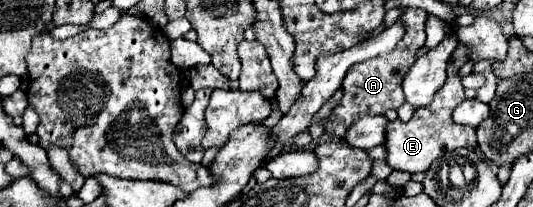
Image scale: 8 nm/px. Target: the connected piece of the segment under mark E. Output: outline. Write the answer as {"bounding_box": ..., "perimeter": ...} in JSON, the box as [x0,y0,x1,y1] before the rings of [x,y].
{"bounding_box":[385,43,477,173],"perimeter":[[[459,43],[459,47],[451,55],[451,63],[447,67],[447,81],[441,87],[441,91],[435,95],[431,105],[419,107],[407,123],[403,123],[399,119],[387,123],[387,137],[385,137],[387,157],[385,157],[385,161],[393,169],[407,171],[407,173],[423,173],[423,171],[429,169],[429,165],[437,157],[441,157],[447,151],[453,151],[453,149],[459,149],[459,147],[467,147],[467,149],[477,147],[475,129],[465,127],[465,125],[457,125],[457,123],[453,123],[453,117],[451,117],[453,109],[465,99],[465,89],[461,85],[459,69],[467,61],[469,61],[469,47],[463,47],[463,43]]]}

